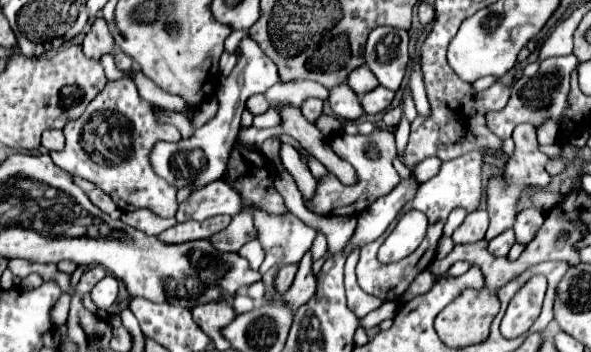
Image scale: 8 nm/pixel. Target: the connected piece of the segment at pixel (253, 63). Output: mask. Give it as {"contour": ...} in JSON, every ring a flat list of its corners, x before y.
{"contour":[[249,36,241,40,239,48,241,48,241,58,237,60,237,66,227,78,221,78,217,82,215,94,221,104,215,118,209,120,205,126,197,128,189,138,183,138,181,142,157,142,157,146,153,146,149,154,153,172,165,182,169,182,171,186,175,186,177,190,181,188,201,190,209,182,223,178,229,150,237,138,237,132,241,126,241,112,245,108,247,98,259,92,267,92,273,84,279,82,277,66,273,64,269,56,263,54,263,50]]}

